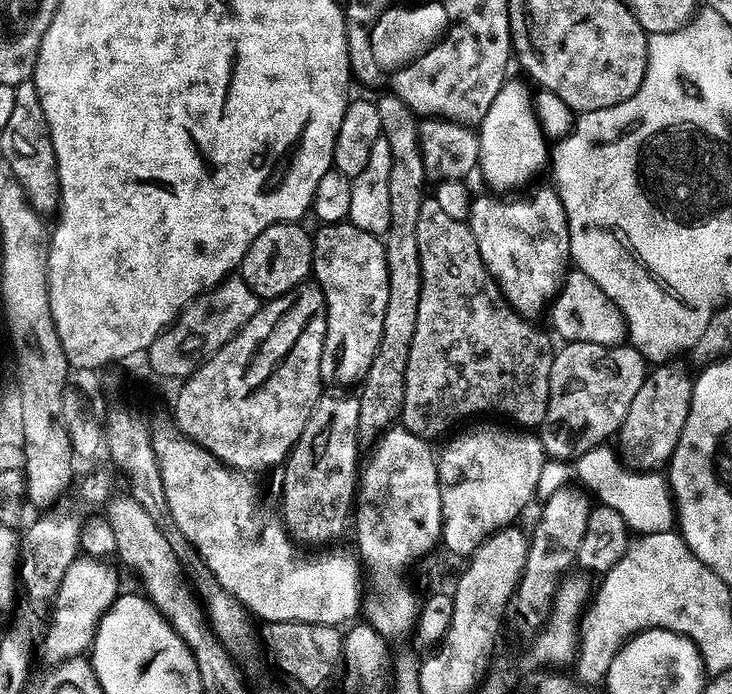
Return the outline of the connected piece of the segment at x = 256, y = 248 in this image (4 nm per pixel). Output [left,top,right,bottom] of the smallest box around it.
[238,222,312,301]

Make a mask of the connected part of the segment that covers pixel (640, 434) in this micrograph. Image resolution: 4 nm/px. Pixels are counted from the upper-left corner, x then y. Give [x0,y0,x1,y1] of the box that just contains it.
[618,364,694,470]

